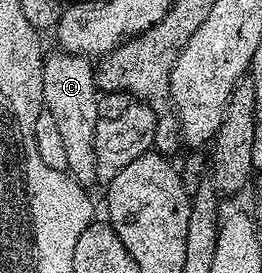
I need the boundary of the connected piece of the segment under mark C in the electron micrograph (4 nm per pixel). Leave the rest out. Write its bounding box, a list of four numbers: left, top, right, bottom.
[42,53,100,188]

